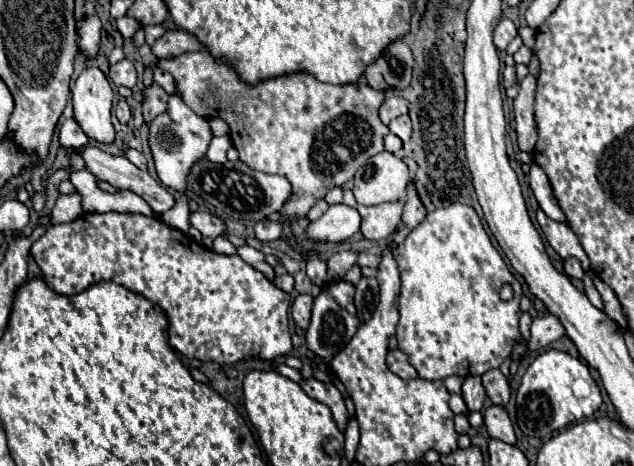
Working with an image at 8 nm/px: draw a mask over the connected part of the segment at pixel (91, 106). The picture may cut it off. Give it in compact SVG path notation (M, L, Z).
M97 68L85 70L73 90L73 118L81 130L99 144L115 142L115 128L111 124L113 90L105 74Z

